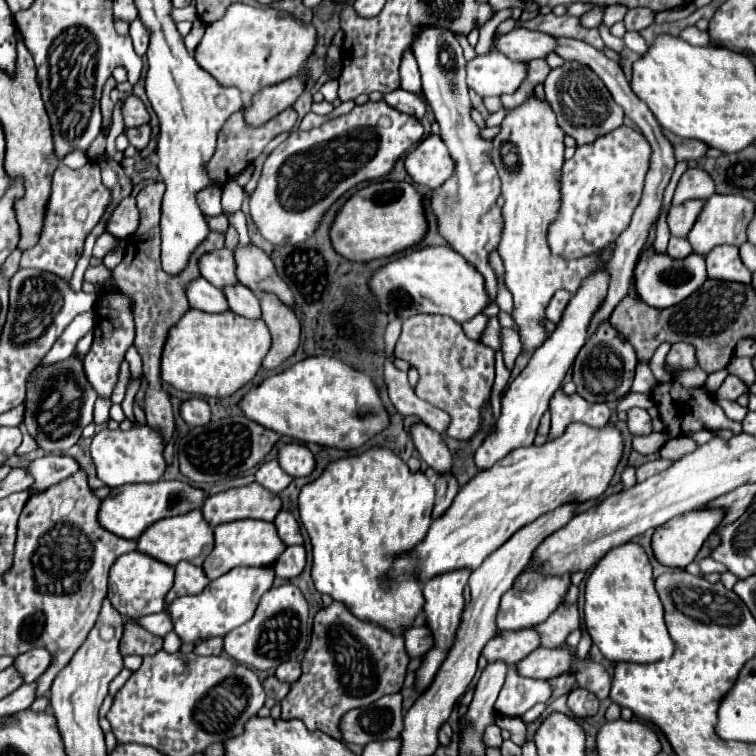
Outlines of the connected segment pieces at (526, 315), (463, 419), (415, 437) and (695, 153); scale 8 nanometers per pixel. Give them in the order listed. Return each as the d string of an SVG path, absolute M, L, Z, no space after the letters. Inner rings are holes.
M532 93L520 107L506 113L504 121L500 123L500 133L492 139L490 159L498 169L502 197L506 201L502 207L504 225L498 253L506 267L506 287L514 297L512 317L520 325L522 349L534 351L548 335L540 325L540 319L544 319L546 303L558 289L576 293L582 279L598 267L598 259L596 255L588 255L568 263L566 259L552 255L546 243L548 225L554 221L560 203L558 171L564 163L564 131L558 125L546 99L540 99L536 93ZM510 151L514 153L512 157Z
M414 315L402 323L402 335L394 355L418 369L420 381L416 395L452 417L446 431L448 437L460 441L470 439L478 431L480 407L490 397L494 385L494 349L468 339L462 325L454 323L454 319L446 319L444 315Z
M420 421L410 427L410 439L420 457L428 463L428 467L438 473L452 469L452 455L444 443L444 437L438 431Z
M664 131L664 135L666 135L668 141L674 145L676 161L702 159L702 157L706 157L706 151L710 149L706 143L702 143L702 141L698 141L698 139L678 139L676 135L670 135L668 131Z

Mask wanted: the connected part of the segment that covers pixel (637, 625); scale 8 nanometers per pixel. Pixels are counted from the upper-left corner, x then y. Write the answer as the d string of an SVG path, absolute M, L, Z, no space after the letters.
M630 541L610 549L588 573L584 591L584 623L592 643L612 663L654 663L674 653L674 643L664 625L664 609L654 589L652 565L642 545Z

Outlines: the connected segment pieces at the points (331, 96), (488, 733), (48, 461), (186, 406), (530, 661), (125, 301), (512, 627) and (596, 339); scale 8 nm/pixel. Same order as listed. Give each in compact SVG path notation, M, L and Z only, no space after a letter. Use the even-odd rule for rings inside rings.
M328 79L322 87L320 93L324 95L324 100L332 103L338 97L339 82L338 79Z
M496 725L486 727L486 731L484 731L484 743L486 743L486 747L500 747L502 745L500 729Z
M46 455L46 457L34 459L26 467L28 475L34 479L28 491L46 491L48 487L70 477L74 471L78 471L78 467L80 467L78 461L66 455Z
M192 397L180 405L180 417L192 427L206 425L210 421L210 407L204 399Z
M538 647L520 663L516 663L516 671L522 677L550 679L568 671L570 665L572 665L572 651L568 647L556 647L556 649Z
M102 289L98 295L98 303L94 309L94 343L88 351L88 355L84 357L84 373L86 379L90 381L90 385L94 387L94 391L98 393L98 397L102 399L110 399L112 391L118 383L118 375L120 375L120 363L128 351L128 347L134 341L134 301L122 293L122 291L106 291Z
M522 573L516 579L514 587L502 595L502 603L500 603L498 615L496 615L496 627L500 631L520 631L520 629L542 623L552 611L556 611L556 607L562 601L568 585L570 585L568 575L542 577L538 573Z
M610 319L602 321L598 325L598 329L588 337L588 341L584 343L582 351L578 353L576 361L574 361L574 385L576 385L576 393L582 395L586 401L590 403L608 403L608 401L618 401L620 397L624 397L630 387L632 387L632 379L634 379L634 369L636 369L638 357L634 347L630 345L628 339L624 339L618 329L614 329L614 325L610 323Z

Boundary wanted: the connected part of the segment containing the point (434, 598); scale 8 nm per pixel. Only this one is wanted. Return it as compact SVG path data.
M452 571L450 575L438 575L438 579L430 579L430 583L424 583L426 603L424 603L422 611L424 611L424 617L426 617L426 627L432 631L434 647L428 653L422 655L422 663L416 671L414 687L416 687L418 693L424 693L430 687L436 671L444 663L444 659L446 659L446 655L448 655L448 651L454 643L456 631L458 631L460 621L462 621L462 613L464 613L464 595L462 595L462 591L468 583L468 577L470 577L470 571L456 571L456 573Z

